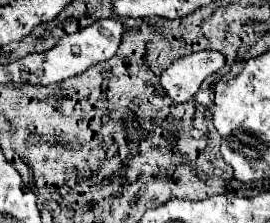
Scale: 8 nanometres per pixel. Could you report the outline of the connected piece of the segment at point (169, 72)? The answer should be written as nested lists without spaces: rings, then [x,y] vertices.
[[[199,51],[187,57],[175,59],[161,73],[161,87],[175,103],[189,101],[203,83],[205,77],[219,71],[225,65],[225,55],[219,51]]]

